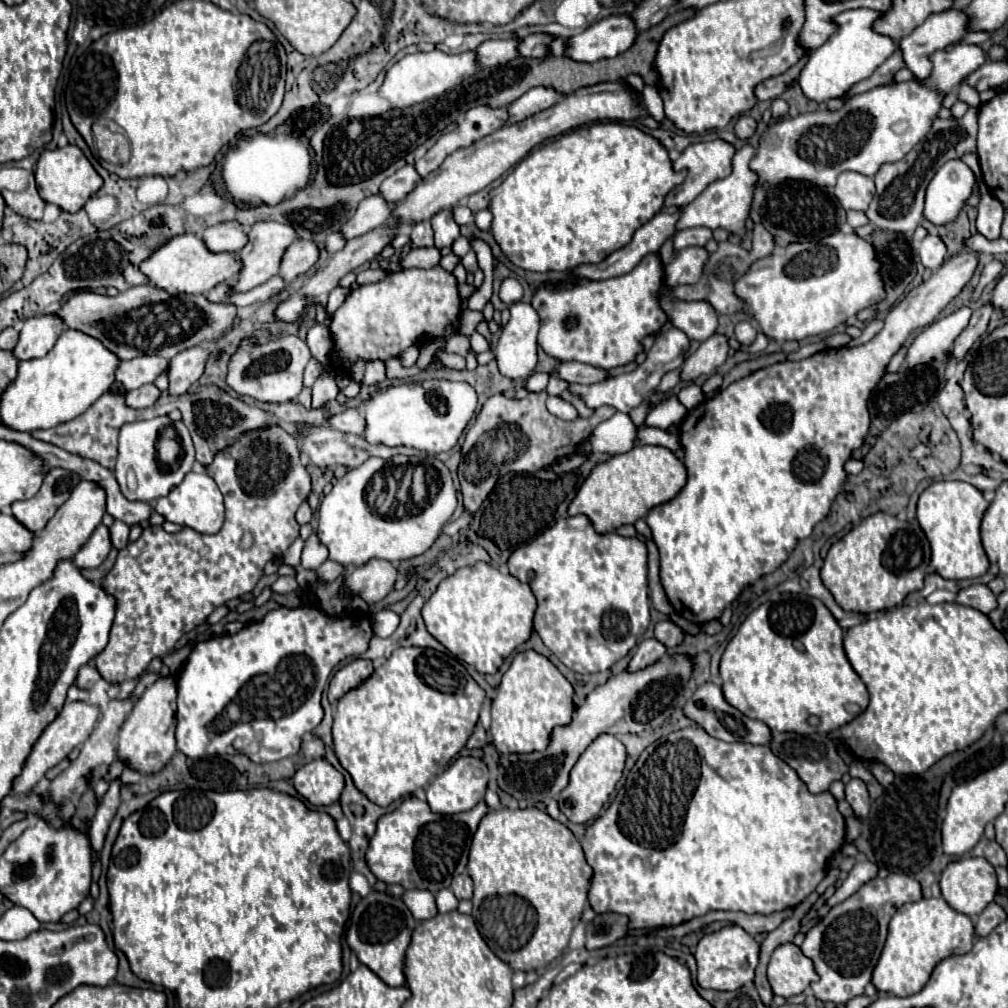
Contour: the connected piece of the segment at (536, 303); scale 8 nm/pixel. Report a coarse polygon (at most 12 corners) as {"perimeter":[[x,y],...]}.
{"perimeter":[[648,254],[606,280],[568,276],[532,298],[538,344],[608,370],[666,322]]}

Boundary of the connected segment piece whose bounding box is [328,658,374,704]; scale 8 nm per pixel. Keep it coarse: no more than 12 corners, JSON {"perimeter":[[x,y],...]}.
{"perimeter":[[366,658],[346,664],[334,674],[328,688],[336,704],[352,688],[372,676],[374,666]]}

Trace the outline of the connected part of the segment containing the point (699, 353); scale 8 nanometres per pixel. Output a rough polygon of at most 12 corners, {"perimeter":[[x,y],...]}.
{"perimeter":[[714,334],[686,358],[682,380],[712,374],[728,358],[728,336]]}

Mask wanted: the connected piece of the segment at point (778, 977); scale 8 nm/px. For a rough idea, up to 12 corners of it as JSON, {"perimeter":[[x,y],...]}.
{"perimeter":[[794,944],[778,946],[768,982],[796,996],[816,982],[814,966]]}

